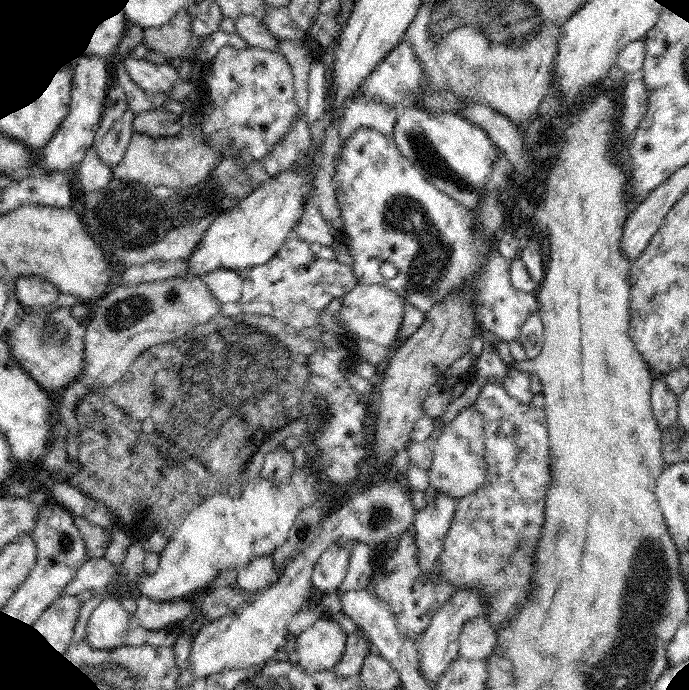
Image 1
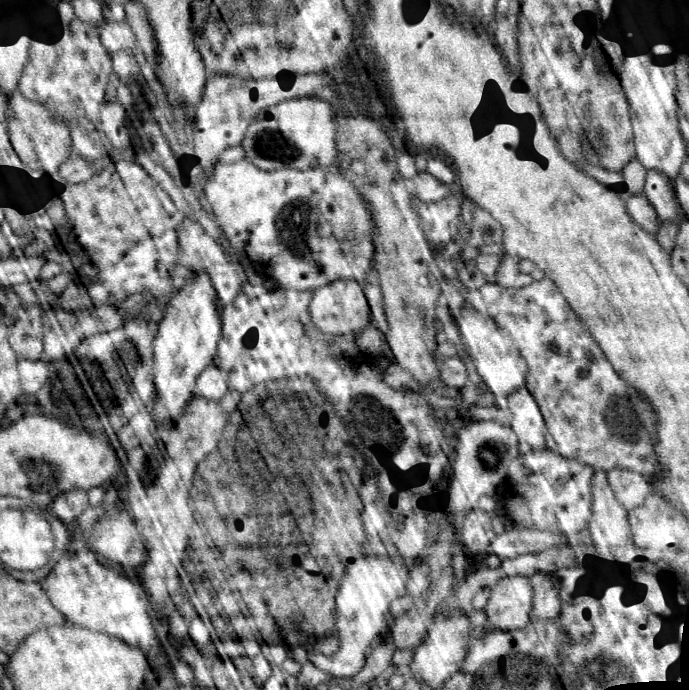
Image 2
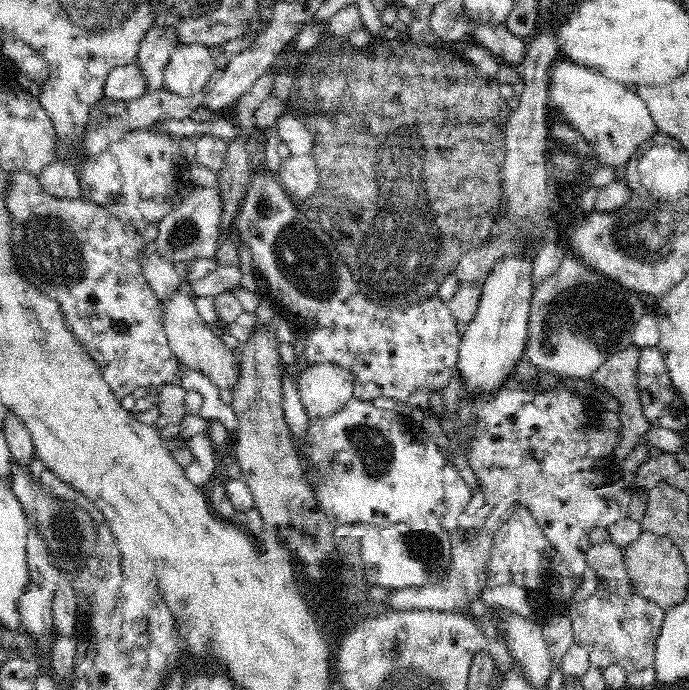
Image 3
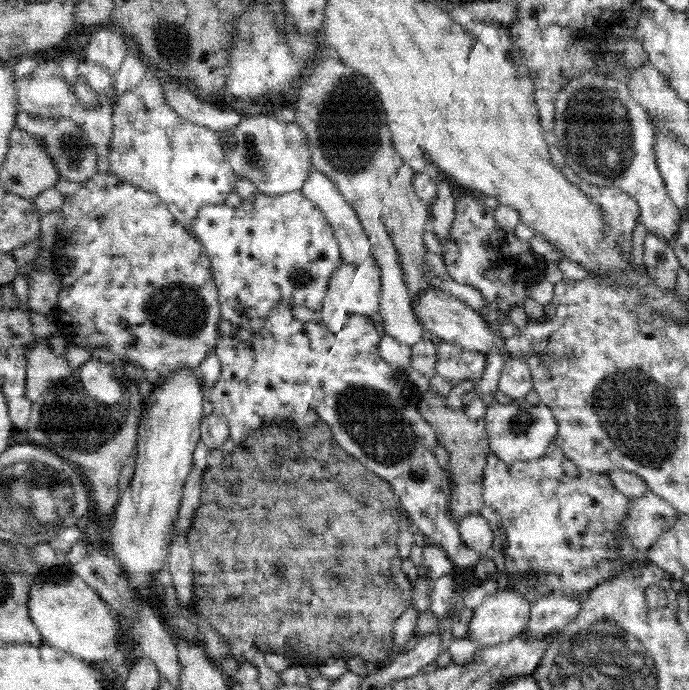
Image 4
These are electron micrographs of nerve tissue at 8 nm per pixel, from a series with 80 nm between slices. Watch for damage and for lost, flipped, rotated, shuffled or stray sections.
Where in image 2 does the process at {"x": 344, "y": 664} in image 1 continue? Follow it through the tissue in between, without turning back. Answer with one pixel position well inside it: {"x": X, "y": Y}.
{"x": 547, "y": 604}

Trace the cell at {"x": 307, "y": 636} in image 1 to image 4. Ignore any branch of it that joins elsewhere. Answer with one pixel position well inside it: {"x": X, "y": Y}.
{"x": 503, "y": 616}

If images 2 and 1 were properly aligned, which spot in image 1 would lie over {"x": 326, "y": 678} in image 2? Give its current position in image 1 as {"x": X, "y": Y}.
{"x": 132, "y": 595}

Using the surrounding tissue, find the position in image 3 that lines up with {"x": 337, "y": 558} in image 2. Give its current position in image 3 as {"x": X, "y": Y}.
{"x": 351, "y": 135}

